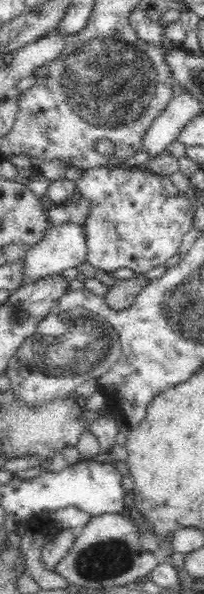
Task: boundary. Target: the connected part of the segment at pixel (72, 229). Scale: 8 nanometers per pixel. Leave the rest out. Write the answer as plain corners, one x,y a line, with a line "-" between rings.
63,223
53,225
47,232
45,238
39,244
25,252
25,266
23,266
23,277
25,282
36,282
41,278
61,275
69,268
77,268
87,262
87,235
83,224

